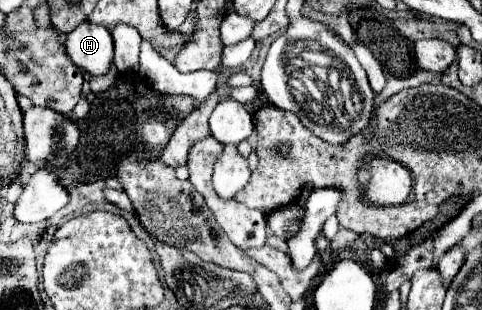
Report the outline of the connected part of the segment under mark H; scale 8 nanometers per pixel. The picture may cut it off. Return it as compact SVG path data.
M87 19L65 33L65 47L71 61L91 75L107 73L113 61L113 39L107 27Z

